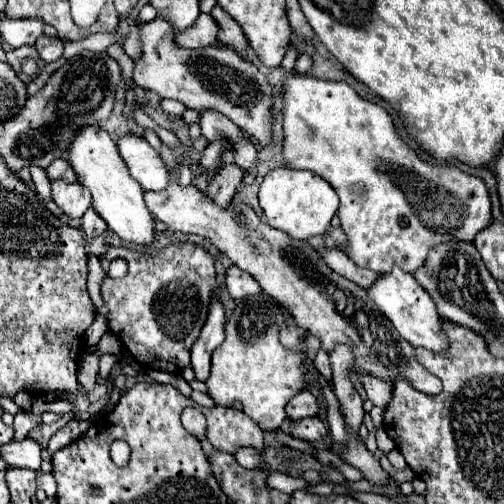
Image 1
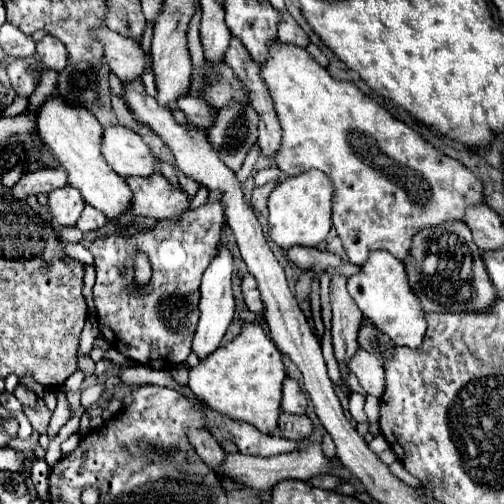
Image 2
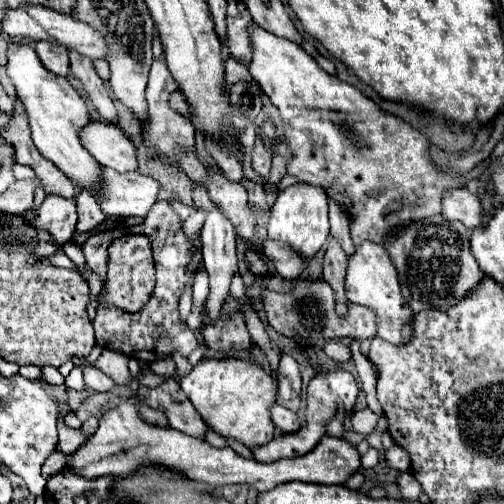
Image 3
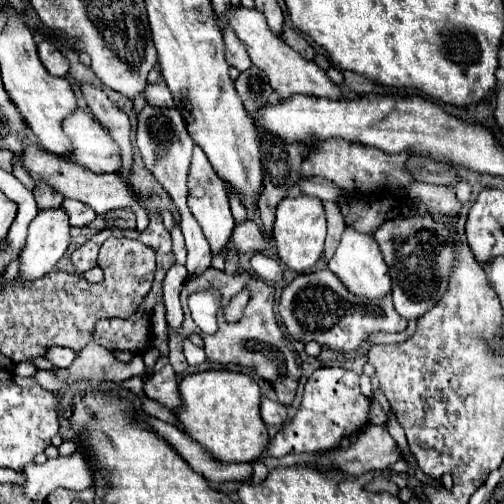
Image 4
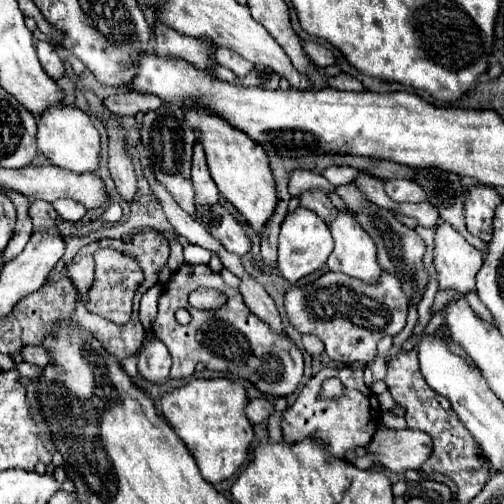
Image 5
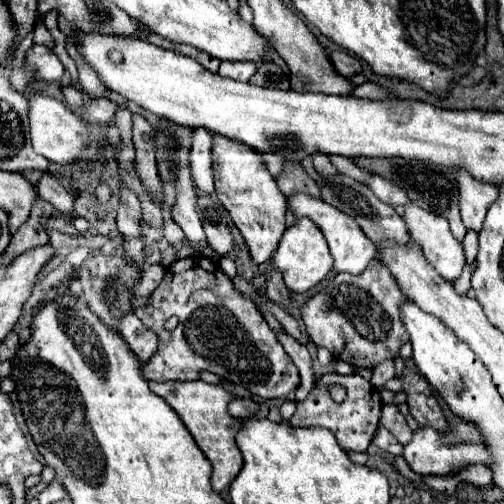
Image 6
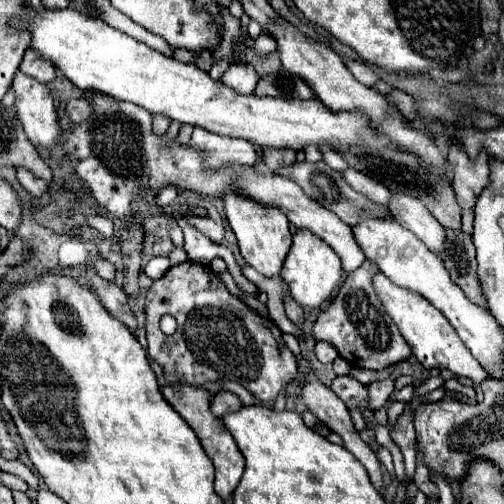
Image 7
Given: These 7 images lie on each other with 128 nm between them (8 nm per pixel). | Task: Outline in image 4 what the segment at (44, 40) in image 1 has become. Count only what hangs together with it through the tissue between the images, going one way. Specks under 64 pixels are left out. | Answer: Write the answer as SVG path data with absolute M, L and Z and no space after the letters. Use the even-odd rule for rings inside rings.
M38 40L38 56L52 76L66 76L68 74L70 64L68 64L66 56L52 42Z

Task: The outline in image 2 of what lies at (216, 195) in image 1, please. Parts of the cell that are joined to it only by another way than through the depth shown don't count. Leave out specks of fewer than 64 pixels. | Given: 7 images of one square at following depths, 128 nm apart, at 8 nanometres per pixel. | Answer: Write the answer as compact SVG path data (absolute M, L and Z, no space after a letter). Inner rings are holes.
M206 202L196 210L188 212L180 224L172 222L158 222L152 230L138 232L134 236L104 236L92 242L90 252L94 254L96 262L96 284L94 284L94 302L98 310L98 326L102 338L122 352L126 358L134 360L136 364L158 368L158 370L174 370L186 362L190 356L192 336L198 326L198 300L200 300L200 278L212 258L216 256L216 246L220 240L220 230L224 222L224 210L220 202ZM142 252L148 256L152 266L152 278L142 288L136 286L134 280L134 254ZM120 266L126 266L126 276L120 276ZM136 294L136 296L134 296Z

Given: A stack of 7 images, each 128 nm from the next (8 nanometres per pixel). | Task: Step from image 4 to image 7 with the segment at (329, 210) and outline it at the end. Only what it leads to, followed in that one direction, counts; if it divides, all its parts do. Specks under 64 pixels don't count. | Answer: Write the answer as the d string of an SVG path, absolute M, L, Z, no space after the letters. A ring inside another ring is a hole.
M266 148L262 152L262 160L266 162L266 166L276 172L280 168L286 168L286 166L294 166L296 164L296 152L288 152L288 148L284 152L276 150L276 148Z

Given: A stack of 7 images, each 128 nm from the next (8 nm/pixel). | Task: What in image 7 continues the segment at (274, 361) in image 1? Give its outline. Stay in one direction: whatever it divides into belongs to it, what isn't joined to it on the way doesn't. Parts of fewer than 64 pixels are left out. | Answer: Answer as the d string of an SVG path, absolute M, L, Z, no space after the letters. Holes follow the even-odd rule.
M180 384L176 388L172 386L162 386L162 394L168 400L168 404L188 422L188 426L196 432L202 448L206 450L208 458L212 460L214 468L216 468L216 482L214 482L214 490L222 500L228 500L234 492L234 488L238 486L242 472L244 472L244 456L238 452L238 446L232 438L232 434L226 430L226 426L222 424L220 418L216 418L210 410L210 402L216 396L216 392L210 392L202 386L190 386L190 384Z

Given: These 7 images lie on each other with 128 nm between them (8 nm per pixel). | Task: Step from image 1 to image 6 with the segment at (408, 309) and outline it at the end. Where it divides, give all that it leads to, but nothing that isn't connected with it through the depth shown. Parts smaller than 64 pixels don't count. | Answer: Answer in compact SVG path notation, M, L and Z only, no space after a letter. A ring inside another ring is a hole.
M294 194L292 198L288 198L288 206L294 210L296 218L302 218L302 216L312 218L318 224L318 228L324 232L324 238L330 246L330 254L334 258L336 272L362 274L366 270L366 266L370 264L370 260L376 258L376 246L366 238L366 234L360 230L356 220L352 220L352 216L340 212L338 208L334 208L322 200L314 200L312 196L308 198L308 194Z

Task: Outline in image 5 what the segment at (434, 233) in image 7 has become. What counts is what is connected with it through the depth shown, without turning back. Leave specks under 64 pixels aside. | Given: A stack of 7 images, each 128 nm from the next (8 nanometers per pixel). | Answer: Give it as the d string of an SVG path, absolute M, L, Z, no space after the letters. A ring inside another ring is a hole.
M440 222L434 234L434 266L440 290L470 294L476 292L474 278L482 266L482 254L450 224Z

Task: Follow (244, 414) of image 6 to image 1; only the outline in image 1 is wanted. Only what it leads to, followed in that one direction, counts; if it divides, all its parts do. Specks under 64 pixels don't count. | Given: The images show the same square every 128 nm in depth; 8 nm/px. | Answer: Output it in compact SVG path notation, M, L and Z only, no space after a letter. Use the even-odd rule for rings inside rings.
M314 416L314 418L304 418L298 422L292 422L292 434L298 438L304 438L308 442L316 442L316 440L322 440L324 436L328 436L328 428L318 416Z

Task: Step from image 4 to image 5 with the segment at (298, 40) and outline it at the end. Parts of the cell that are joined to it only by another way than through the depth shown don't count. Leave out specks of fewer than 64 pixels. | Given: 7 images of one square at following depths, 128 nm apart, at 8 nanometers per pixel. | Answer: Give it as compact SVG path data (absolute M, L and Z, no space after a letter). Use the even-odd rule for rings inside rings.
M304 40L302 46L304 46L304 54L306 54L318 68L324 68L324 66L328 66L328 64L334 64L332 50L328 50L326 46L316 44L316 42L312 42L312 40Z

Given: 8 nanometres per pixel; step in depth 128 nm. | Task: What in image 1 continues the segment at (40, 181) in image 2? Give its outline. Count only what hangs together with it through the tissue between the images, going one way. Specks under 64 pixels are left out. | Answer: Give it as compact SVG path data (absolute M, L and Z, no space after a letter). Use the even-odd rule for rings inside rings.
M56 158L56 160L46 168L46 174L48 174L50 180L54 180L54 178L64 178L64 180L68 180L68 182L76 182L76 180L78 180L74 168L70 166L70 162L68 162L66 158Z

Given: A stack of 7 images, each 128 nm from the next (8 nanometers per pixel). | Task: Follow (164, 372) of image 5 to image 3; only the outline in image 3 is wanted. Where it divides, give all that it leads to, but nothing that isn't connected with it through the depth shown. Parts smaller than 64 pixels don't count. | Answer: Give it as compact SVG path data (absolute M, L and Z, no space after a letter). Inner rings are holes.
M168 380L158 388L140 388L138 398L154 408L162 408L172 428L190 434L198 440L204 440L208 426L204 424L200 414L194 410L192 402L188 400L188 396L176 382Z

